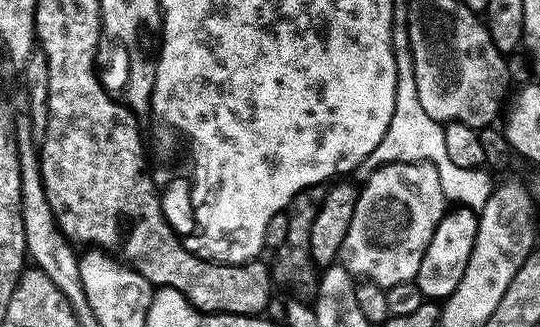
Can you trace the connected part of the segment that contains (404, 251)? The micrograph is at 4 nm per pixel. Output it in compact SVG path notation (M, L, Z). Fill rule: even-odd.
M397 161L393 165L372 170L368 176L369 182L360 186L355 215L347 231L347 239L343 241L339 261L354 278L374 281L388 291L399 283L416 282L425 252L447 212L445 188L437 168L428 163Z

